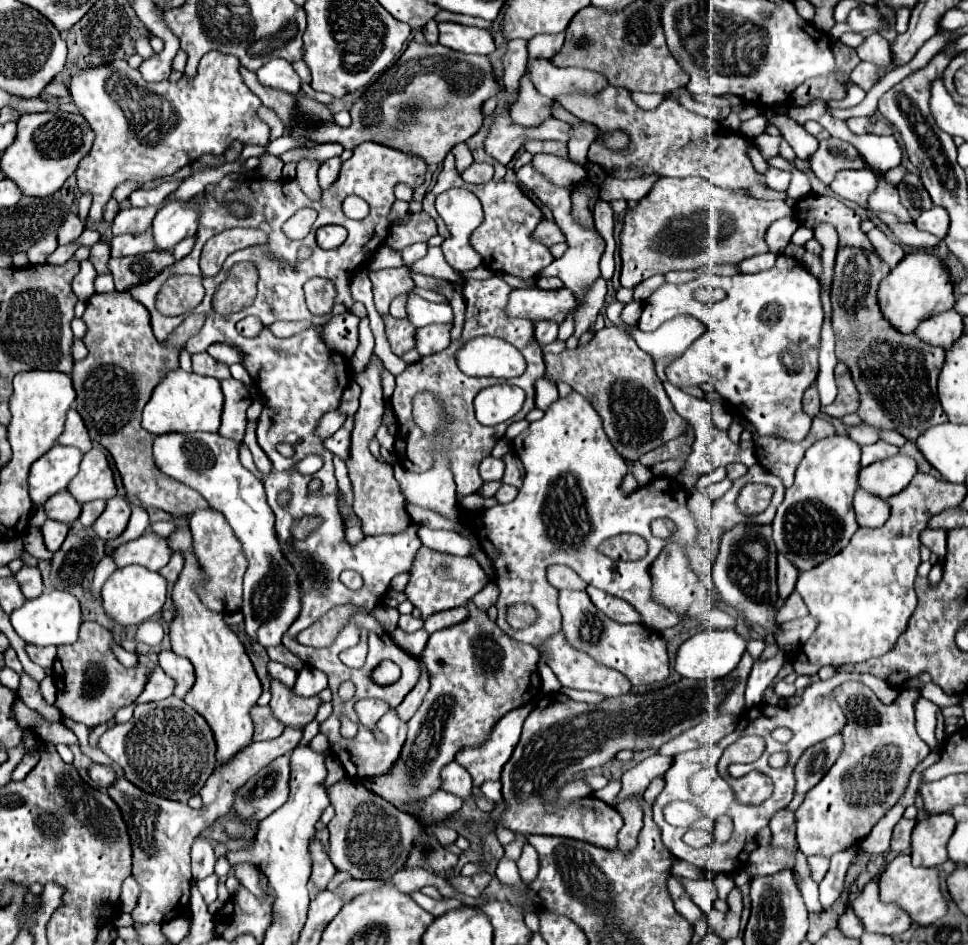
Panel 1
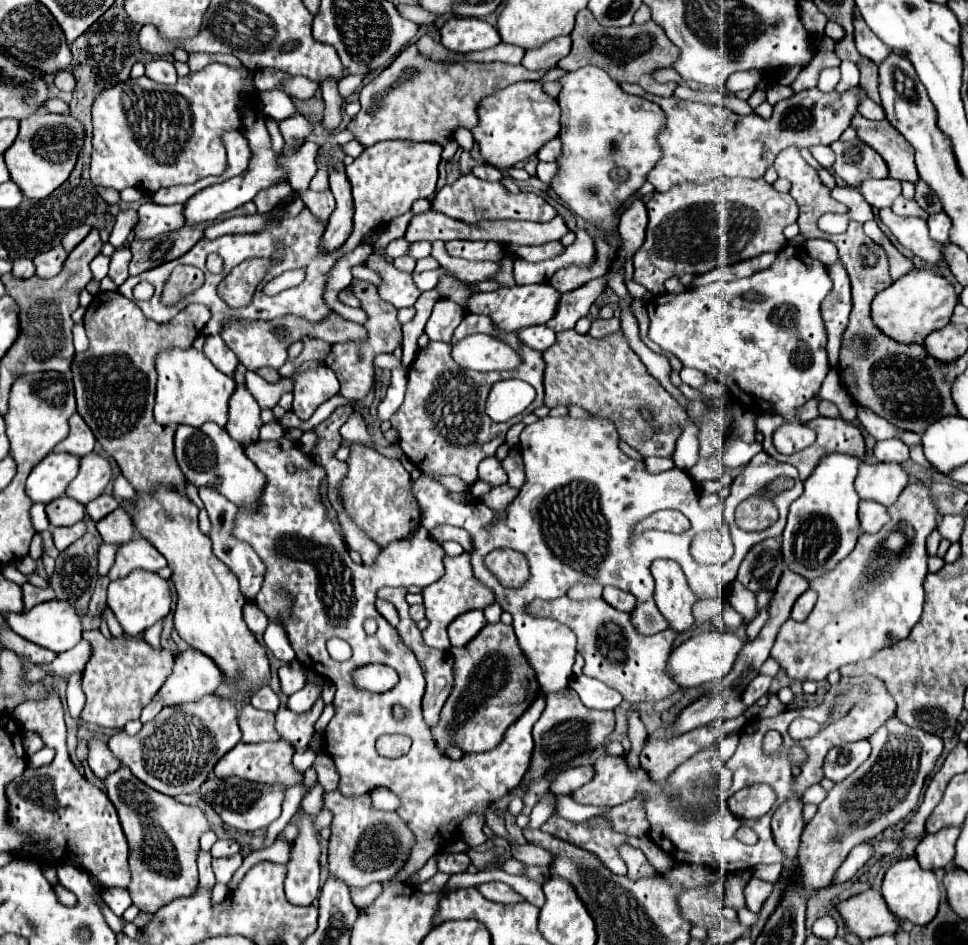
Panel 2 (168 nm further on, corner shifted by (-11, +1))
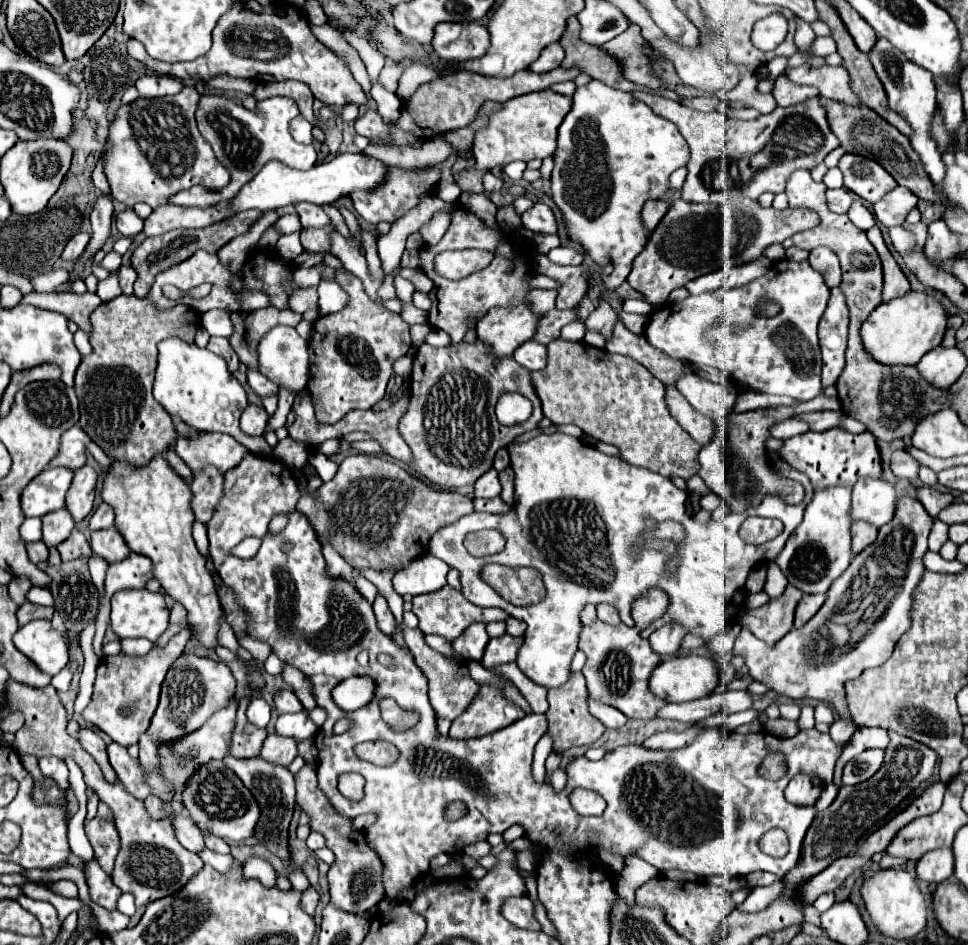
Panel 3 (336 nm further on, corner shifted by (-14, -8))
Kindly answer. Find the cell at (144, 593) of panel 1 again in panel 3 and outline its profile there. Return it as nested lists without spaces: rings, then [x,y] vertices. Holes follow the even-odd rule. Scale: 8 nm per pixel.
[[[123,589],[111,597],[111,629],[119,639],[145,637],[157,641],[169,625],[169,609],[161,593]]]

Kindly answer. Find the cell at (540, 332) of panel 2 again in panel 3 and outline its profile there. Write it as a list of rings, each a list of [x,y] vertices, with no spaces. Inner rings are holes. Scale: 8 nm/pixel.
[[[531,339],[531,341],[525,341],[521,347],[517,347],[513,357],[525,369],[539,371],[547,365],[547,347],[543,343],[537,343]]]

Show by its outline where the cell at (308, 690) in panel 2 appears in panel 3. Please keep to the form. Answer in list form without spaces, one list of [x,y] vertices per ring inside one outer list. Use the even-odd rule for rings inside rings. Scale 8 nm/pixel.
[[[299,711],[299,713],[287,713],[287,715],[279,715],[277,719],[277,733],[283,737],[295,737],[297,741],[301,739],[311,739],[317,733],[317,725],[309,719],[307,711]]]

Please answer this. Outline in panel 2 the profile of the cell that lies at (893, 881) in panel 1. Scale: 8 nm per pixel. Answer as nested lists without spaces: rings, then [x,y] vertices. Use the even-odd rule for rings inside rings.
[[[904,858],[886,870],[884,880],[882,880],[882,898],[886,900],[892,914],[896,914],[896,918],[908,920],[918,926],[926,926],[938,912],[940,888],[938,888],[934,872],[922,870],[916,858]]]

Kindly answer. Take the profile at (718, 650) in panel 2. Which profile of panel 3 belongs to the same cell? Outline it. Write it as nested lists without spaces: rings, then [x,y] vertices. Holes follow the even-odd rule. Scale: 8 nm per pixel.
[[[683,655],[683,657],[669,657],[661,661],[653,675],[651,675],[651,691],[667,699],[669,703],[685,703],[693,699],[707,697],[719,685],[719,665],[715,659],[701,657],[701,655]]]

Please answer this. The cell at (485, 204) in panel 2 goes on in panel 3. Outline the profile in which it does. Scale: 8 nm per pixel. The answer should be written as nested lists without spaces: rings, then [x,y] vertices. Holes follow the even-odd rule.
[[[535,203],[529,211],[521,215],[523,228],[531,229],[534,233],[557,234],[558,224],[551,207],[545,203]]]

